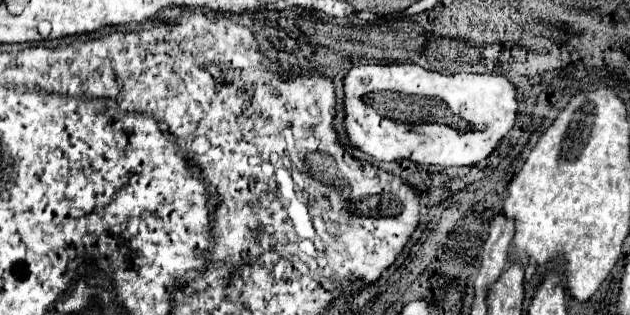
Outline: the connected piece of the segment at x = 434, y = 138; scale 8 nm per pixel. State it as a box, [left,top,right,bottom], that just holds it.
[345,63,515,165]

